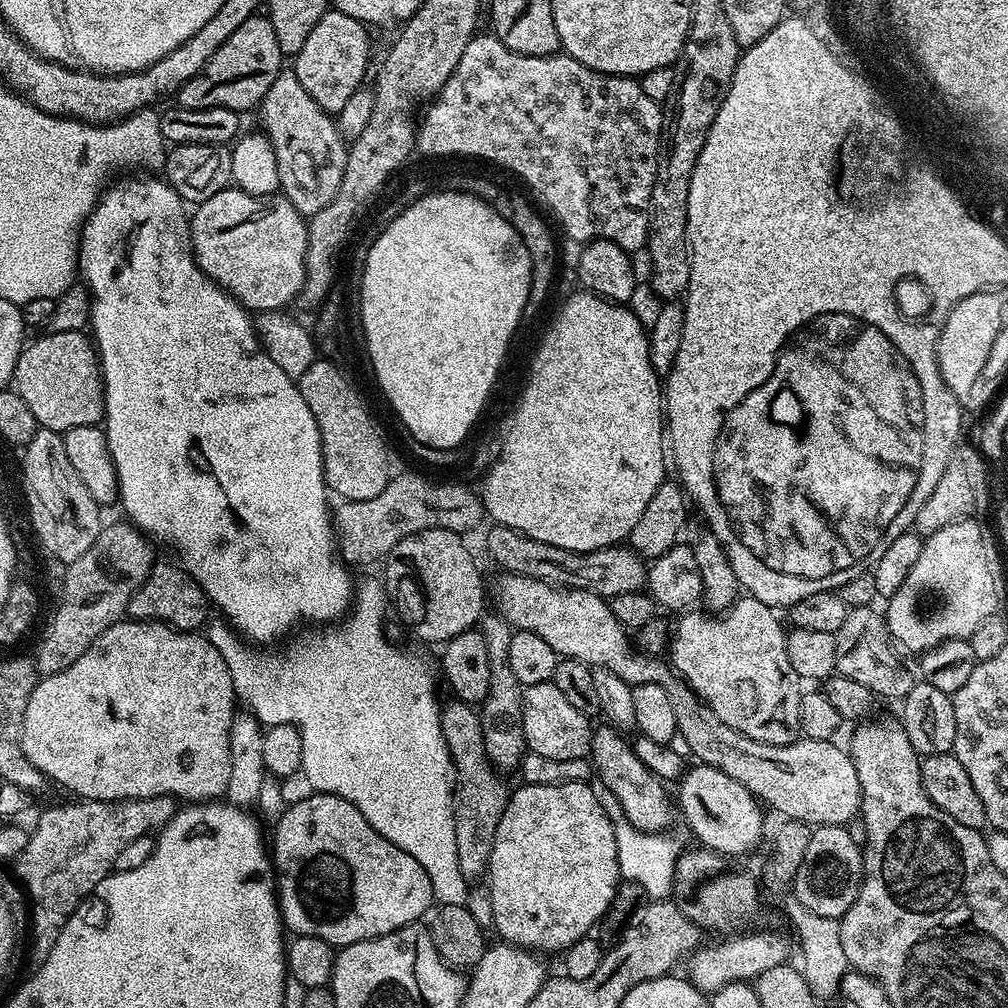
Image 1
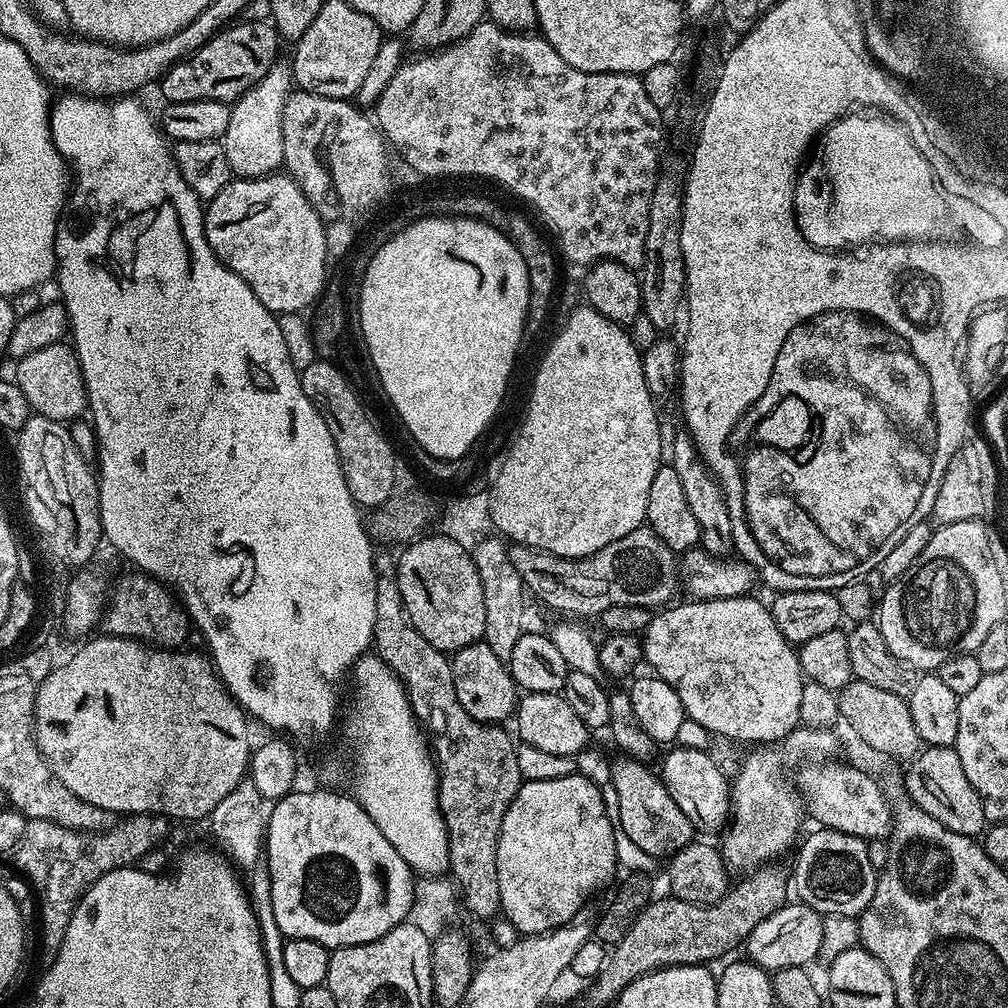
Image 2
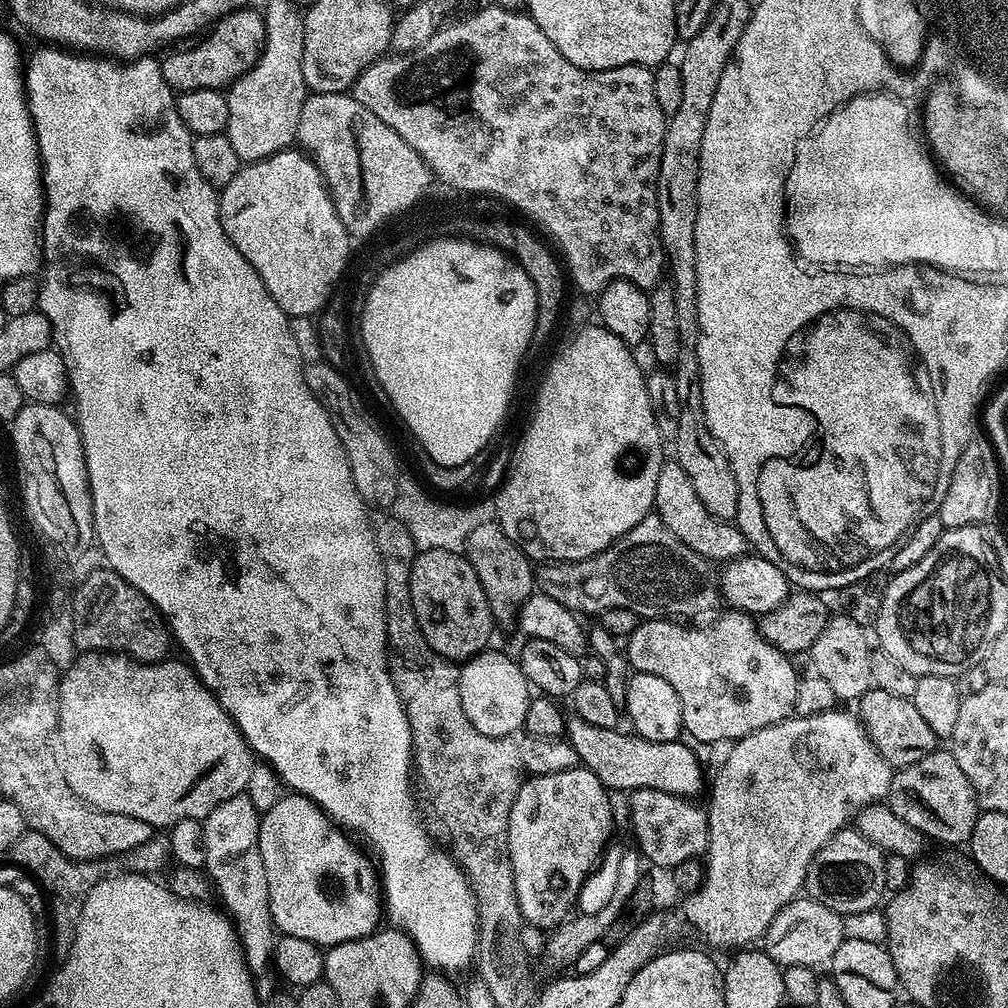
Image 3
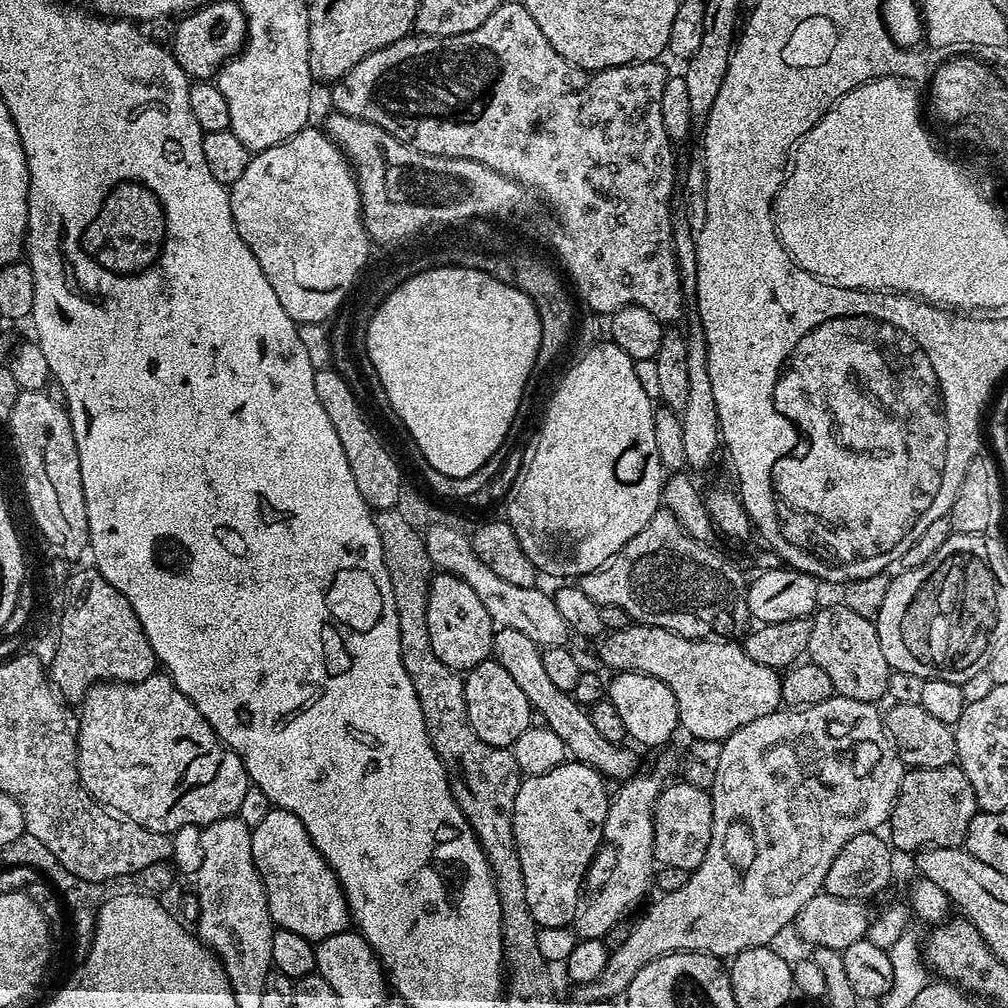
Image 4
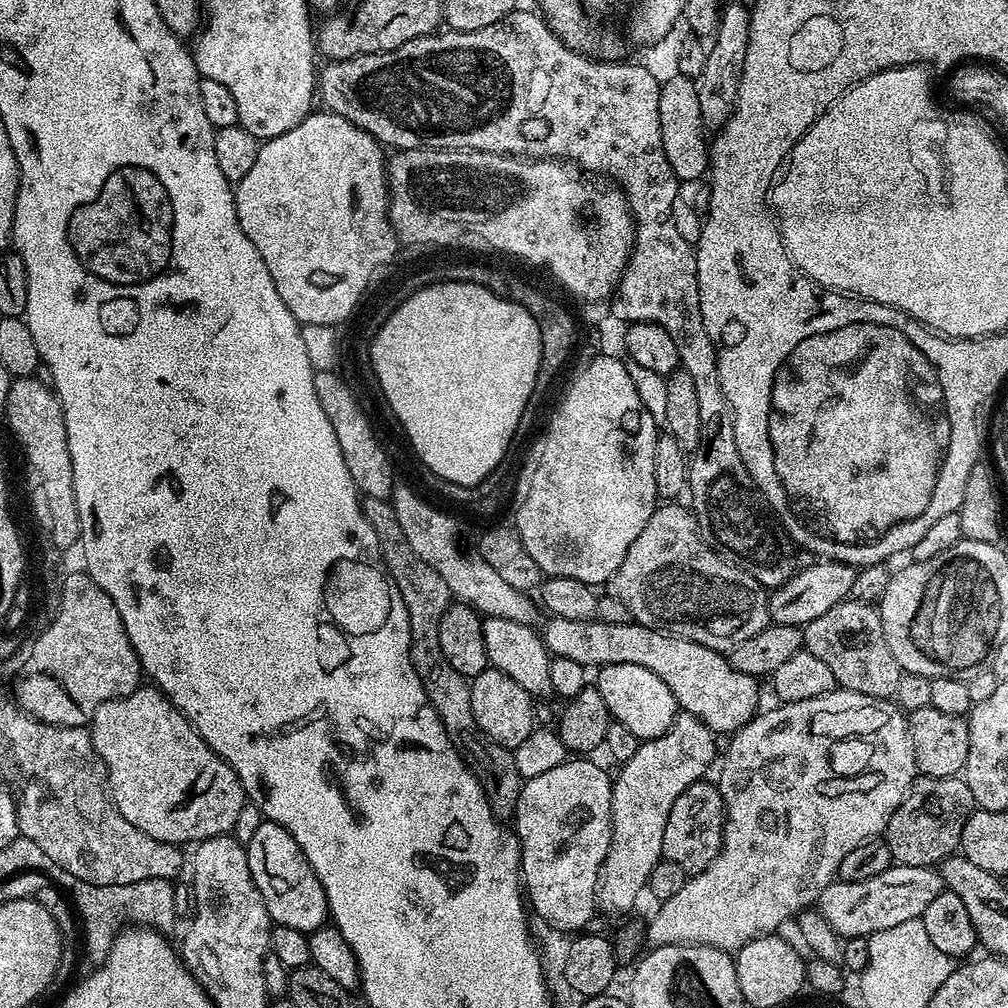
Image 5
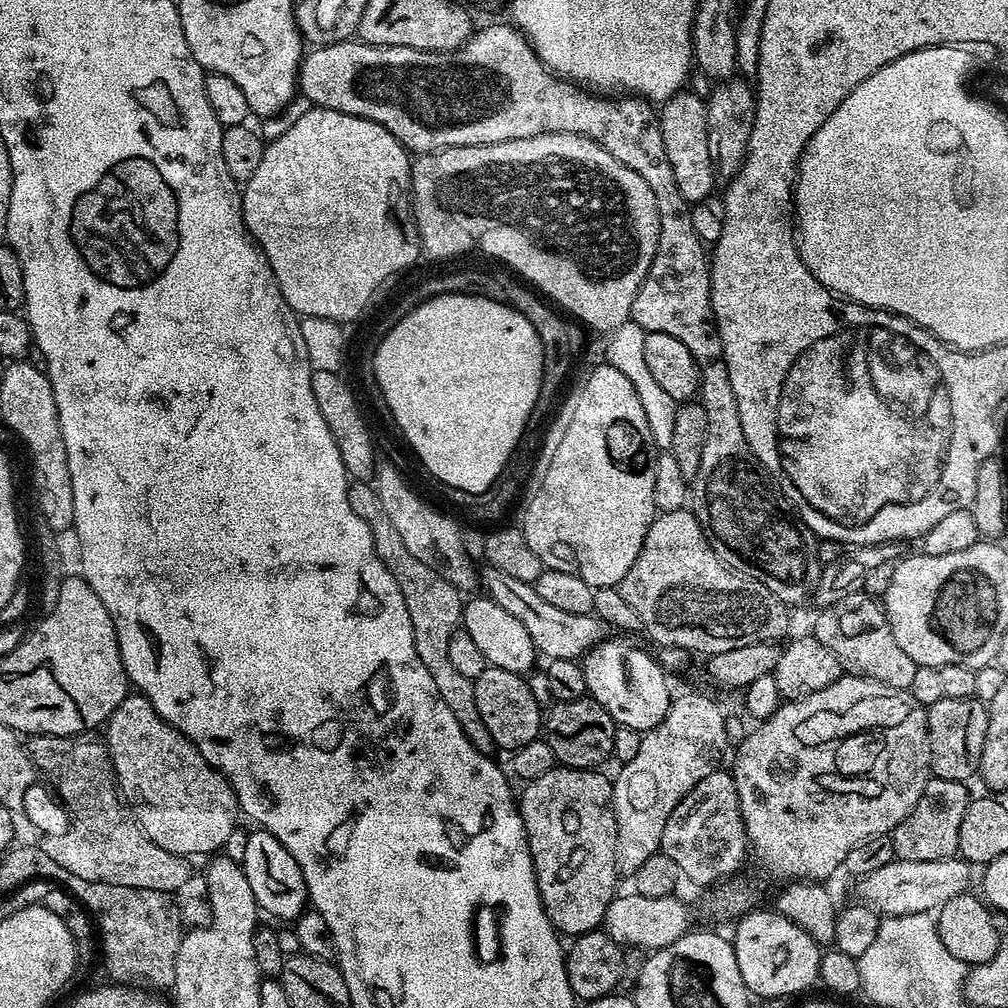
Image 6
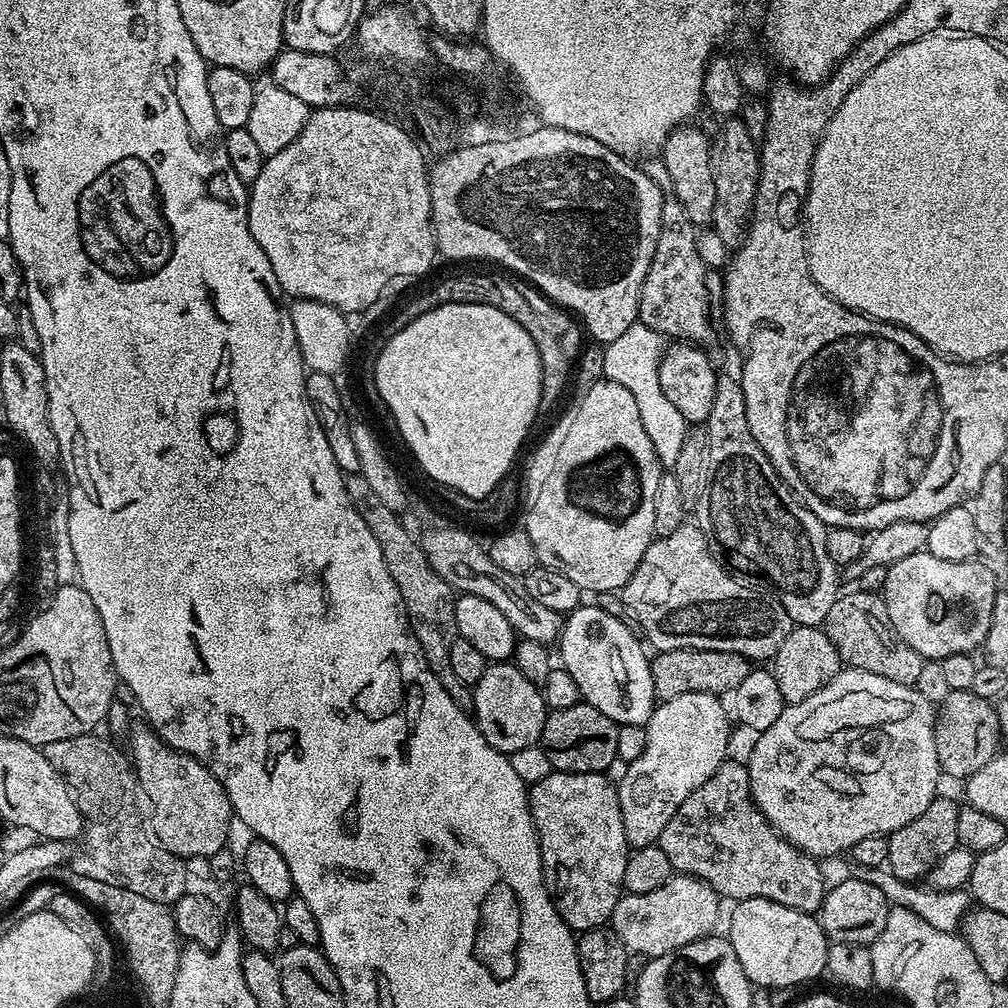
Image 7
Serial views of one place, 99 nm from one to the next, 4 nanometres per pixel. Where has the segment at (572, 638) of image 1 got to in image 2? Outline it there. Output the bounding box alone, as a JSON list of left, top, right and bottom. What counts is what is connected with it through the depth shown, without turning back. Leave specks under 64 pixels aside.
[802,764,892,842]

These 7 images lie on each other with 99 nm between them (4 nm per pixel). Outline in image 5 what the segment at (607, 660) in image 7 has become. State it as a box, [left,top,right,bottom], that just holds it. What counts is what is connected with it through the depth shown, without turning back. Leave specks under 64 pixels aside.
[594,664,678,742]

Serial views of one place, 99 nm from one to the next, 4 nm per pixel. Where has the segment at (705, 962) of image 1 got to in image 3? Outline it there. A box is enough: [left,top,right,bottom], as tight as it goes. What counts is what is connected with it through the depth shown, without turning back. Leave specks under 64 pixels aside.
[762,898,845,968]

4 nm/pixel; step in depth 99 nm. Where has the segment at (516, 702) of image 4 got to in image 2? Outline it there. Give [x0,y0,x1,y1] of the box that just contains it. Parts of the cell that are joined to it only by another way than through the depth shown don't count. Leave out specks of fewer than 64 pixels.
[450,644,518,725]

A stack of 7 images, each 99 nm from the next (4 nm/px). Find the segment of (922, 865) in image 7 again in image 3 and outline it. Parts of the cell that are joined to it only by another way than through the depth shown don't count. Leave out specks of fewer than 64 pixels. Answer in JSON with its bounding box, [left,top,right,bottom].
[886,751,978,845]

